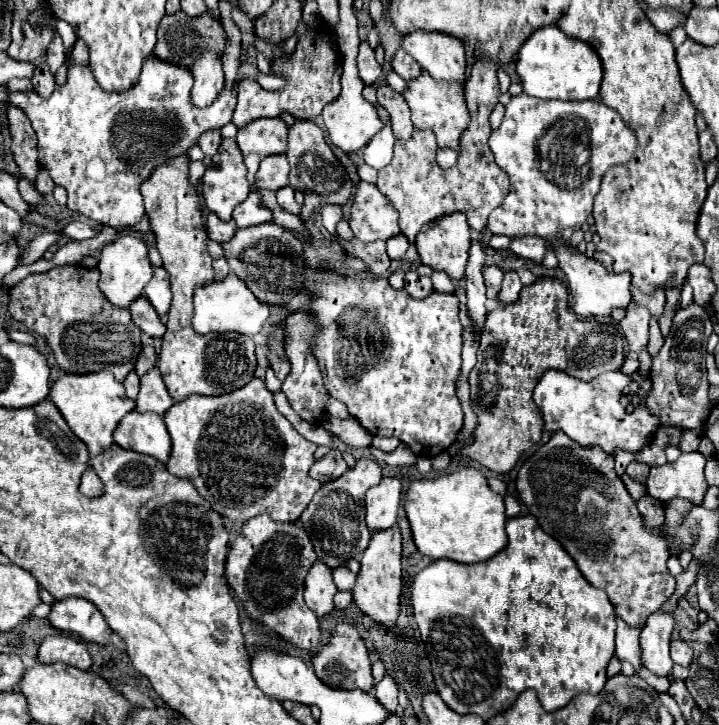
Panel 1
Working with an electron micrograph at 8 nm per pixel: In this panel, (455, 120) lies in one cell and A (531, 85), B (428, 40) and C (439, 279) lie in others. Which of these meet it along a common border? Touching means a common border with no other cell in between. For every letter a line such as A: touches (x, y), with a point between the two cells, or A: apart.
A: apart
B: touches (441, 80)
C: apart

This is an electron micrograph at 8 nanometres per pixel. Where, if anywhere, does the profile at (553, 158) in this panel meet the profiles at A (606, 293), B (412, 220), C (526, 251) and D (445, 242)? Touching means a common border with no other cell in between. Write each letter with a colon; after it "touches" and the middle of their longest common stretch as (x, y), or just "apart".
A: touches (555, 240)
B: touches (503, 171)
C: touches (533, 235)
D: apart

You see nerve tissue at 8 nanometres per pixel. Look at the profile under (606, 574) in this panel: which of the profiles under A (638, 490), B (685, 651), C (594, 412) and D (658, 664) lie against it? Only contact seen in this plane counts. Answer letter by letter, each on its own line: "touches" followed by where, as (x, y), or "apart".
A: touches (627, 490)
B: apart
C: touches (580, 443)
D: touches (647, 618)

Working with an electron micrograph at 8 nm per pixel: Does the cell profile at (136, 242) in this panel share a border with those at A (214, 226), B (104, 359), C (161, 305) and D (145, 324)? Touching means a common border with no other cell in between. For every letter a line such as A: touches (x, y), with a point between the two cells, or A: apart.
A: apart
B: touches (103, 292)
C: touches (148, 281)
D: touches (134, 300)

